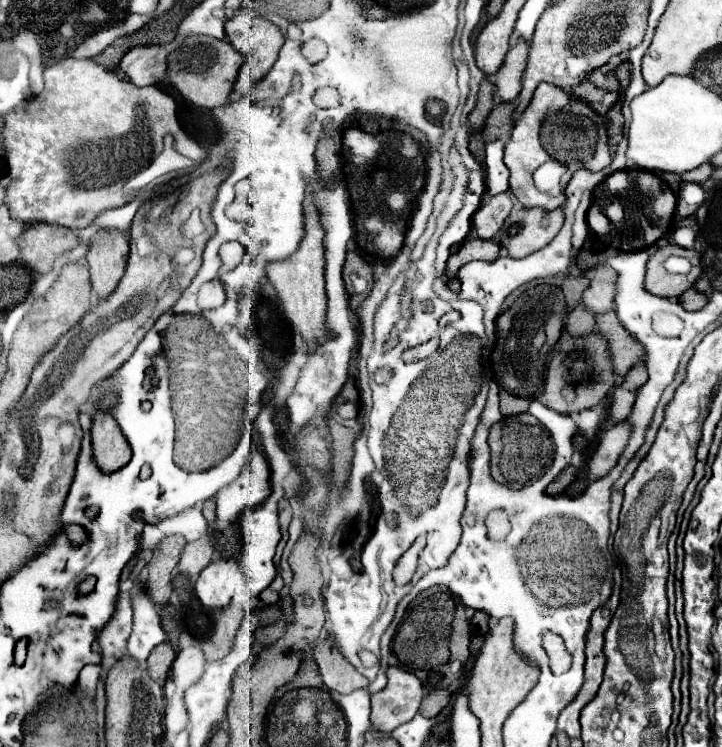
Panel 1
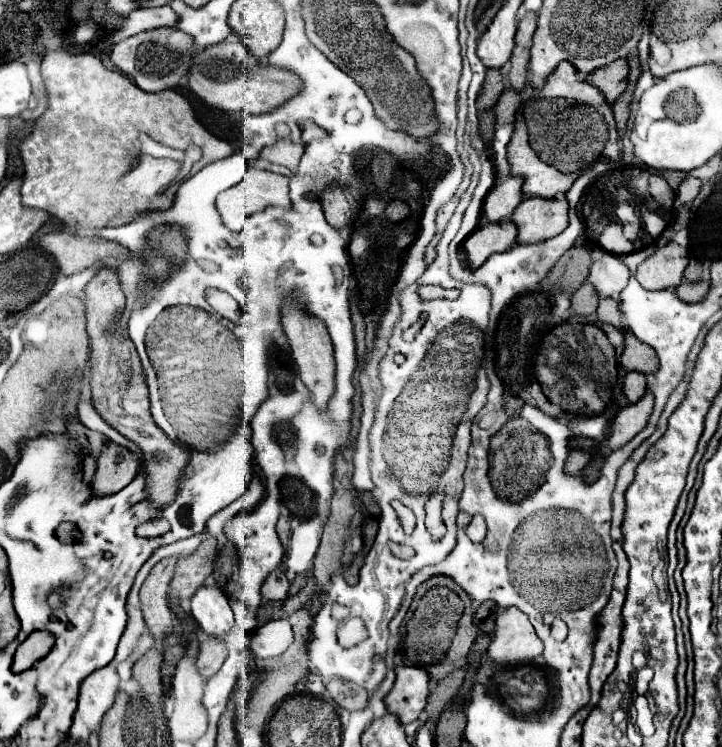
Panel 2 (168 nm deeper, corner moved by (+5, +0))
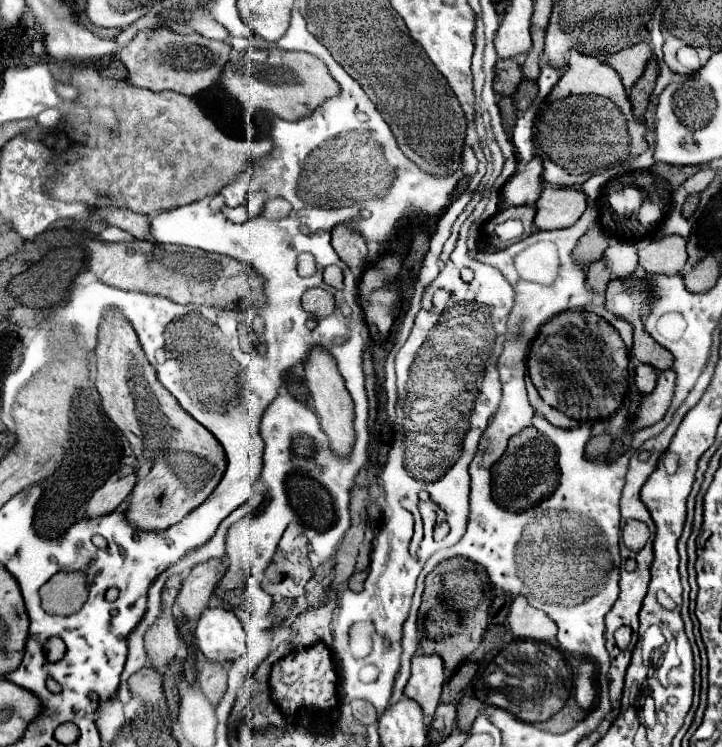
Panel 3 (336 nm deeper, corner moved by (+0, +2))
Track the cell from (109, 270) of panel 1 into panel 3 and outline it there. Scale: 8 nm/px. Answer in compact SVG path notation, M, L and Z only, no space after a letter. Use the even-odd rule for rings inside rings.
M116 311L108 313L98 337L96 389L106 415L126 435L136 457L136 485L128 499L126 519L138 531L164 531L192 513L216 489L226 469L224 449L156 379L128 321L120 319Z

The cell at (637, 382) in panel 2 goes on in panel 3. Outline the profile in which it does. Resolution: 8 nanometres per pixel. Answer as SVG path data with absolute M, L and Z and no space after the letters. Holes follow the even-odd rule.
M640 365L636 369L636 387L642 391L642 393L650 393L656 385L656 379L658 379L658 371L650 365Z

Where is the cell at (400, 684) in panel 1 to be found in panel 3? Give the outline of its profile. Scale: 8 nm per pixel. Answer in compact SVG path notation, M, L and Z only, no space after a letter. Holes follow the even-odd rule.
M416 655L404 695L422 705L424 715L434 715L444 685L444 661L440 655Z

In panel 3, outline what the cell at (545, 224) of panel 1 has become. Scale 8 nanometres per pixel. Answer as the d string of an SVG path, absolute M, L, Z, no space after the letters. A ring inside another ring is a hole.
M546 185L536 209L534 225L538 229L564 229L574 225L586 211L586 193L578 187Z

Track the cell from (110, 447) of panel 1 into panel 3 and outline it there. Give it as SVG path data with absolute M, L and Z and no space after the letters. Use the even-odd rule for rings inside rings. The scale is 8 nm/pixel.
M124 467L118 473L114 473L88 501L86 507L86 517L100 517L100 515L108 515L112 513L126 497L128 491L132 489L132 483L136 483L134 475L132 475L132 467Z

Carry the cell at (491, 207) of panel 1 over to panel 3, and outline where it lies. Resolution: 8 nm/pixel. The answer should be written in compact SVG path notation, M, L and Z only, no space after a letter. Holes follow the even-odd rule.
M538 155L520 167L502 189L506 205L534 205L542 193L542 171L544 167Z

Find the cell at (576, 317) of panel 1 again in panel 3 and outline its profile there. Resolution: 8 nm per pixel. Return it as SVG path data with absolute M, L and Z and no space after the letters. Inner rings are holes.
M606 259L594 261L594 263L588 267L588 273L586 273L586 275L588 275L588 285L590 285L596 293L604 293L608 281L612 279L610 269L608 269L608 265L606 265Z

